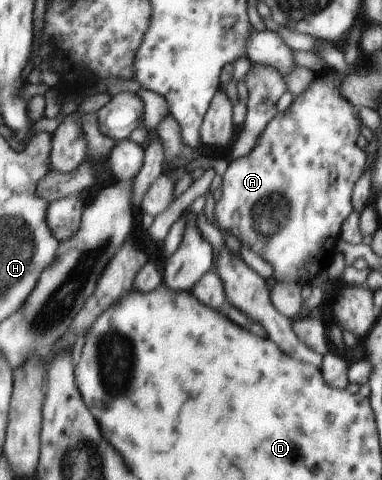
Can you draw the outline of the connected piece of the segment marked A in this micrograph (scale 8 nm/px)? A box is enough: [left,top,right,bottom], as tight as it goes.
[213,67,365,284]

